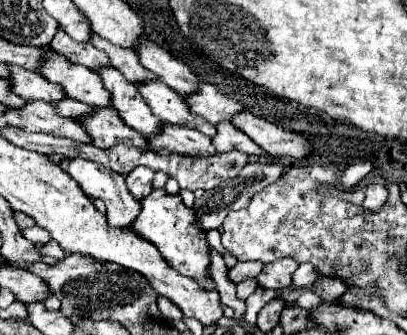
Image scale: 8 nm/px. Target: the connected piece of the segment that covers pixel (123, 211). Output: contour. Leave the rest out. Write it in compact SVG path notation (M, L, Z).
M69 159L61 163L61 167L77 179L79 187L89 197L99 197L107 205L107 223L109 227L117 229L133 229L133 221L141 213L141 203L137 203L127 187L125 177L101 167L93 161L83 159Z

